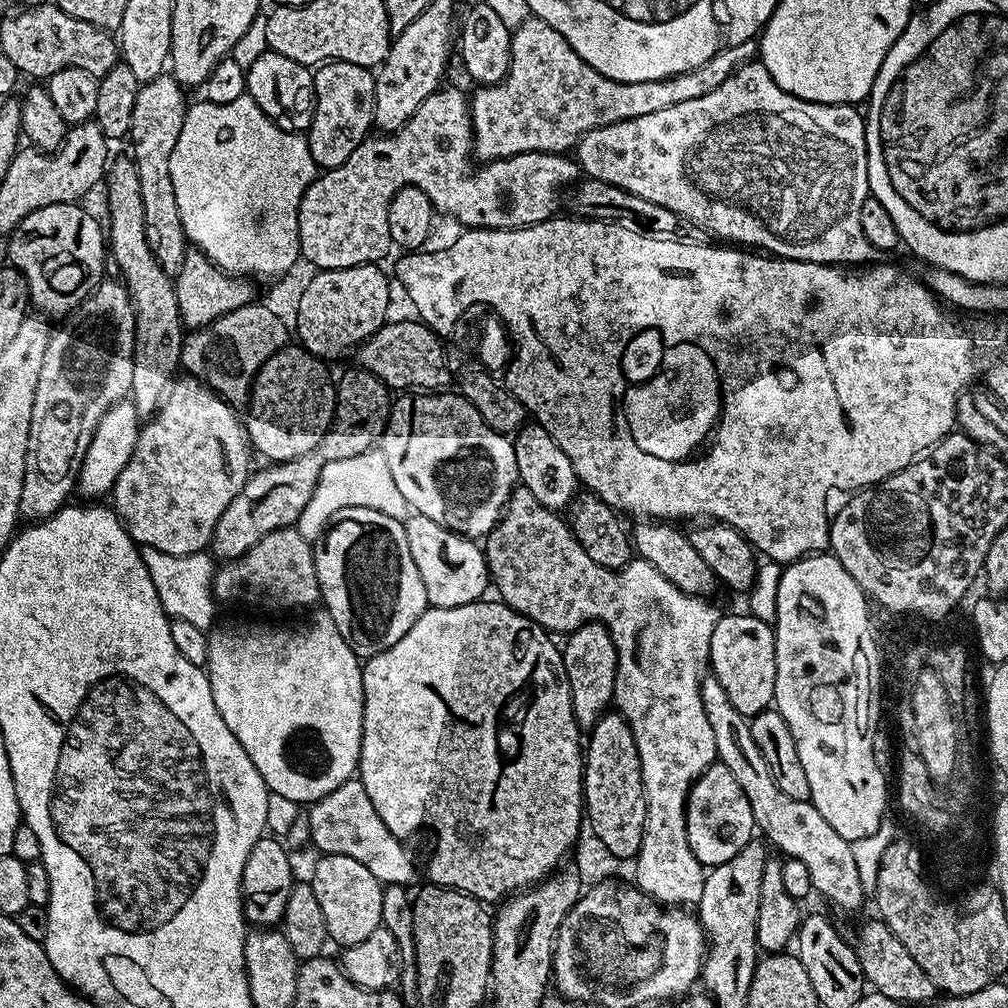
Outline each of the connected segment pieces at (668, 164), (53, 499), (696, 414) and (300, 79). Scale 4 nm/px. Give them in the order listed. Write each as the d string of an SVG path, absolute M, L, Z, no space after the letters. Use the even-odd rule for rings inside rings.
M749 62L700 98L690 98L690 102L678 102L678 106L666 106L666 110L654 110L654 114L642 114L638 118L619 120L610 126L590 130L576 145L574 156L585 177L613 184L630 194L638 194L638 198L658 202L658 206L666 206L666 210L674 210L679 216L685 216L713 237L721 236L724 239L721 241L736 246L751 246L786 260L805 260L811 264L833 266L864 266L875 261L878 256L878 249L870 243L866 234L862 234L862 202L870 199L864 122L865 117L859 107L851 104L815 104L798 98L782 90L782 86L770 78L763 64Z
M119 279L97 284L77 308L63 317L60 329L48 338L38 390L34 390L34 410L30 410L30 438L26 442L26 470L22 478L21 517L28 522L47 520L69 503L68 495L78 484L80 467L102 414L131 393L134 382L134 334L136 315L128 290Z
M676 340L674 344L660 342L660 360L654 368L654 372L642 380L632 380L626 370L622 372L620 380L620 394L616 400L614 412L622 418L622 424L626 426L630 438L636 442L638 448L648 452L656 460L664 460L670 464L686 466L686 454L692 444L706 444L706 456L714 450L718 442L718 434L724 426L726 416L726 390L720 380L720 370L716 364L700 350L700 344L694 340Z
M264 50L261 56L256 56L246 68L248 87L246 94L258 102L264 113L283 124L287 131L297 134L307 133L312 124L312 115L316 109L316 91L314 90L313 69L307 64L294 62L294 58L286 58L286 54L278 54Z

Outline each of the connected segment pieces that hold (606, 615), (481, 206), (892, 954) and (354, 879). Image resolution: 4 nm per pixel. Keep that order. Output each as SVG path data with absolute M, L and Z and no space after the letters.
M523 486L513 488L512 496L508 499L508 505L504 507L500 520L496 523L495 528L488 533L482 547L484 549L484 559L488 561L488 571L494 581L494 588L500 591L499 599L503 603L509 604L515 612L529 616L535 624L540 625L541 628L552 634L557 634L556 632L567 634L589 622L603 624L604 629L610 634L616 651L616 677L614 678L614 690L612 691L612 704L615 711L619 712L620 717L630 726L630 730L634 734L634 742L636 743L640 769L642 770L644 797L646 798L646 822L642 830L642 842L640 843L640 851L634 857L634 865L636 864L636 880L634 879L634 884L637 889L645 892L647 896L651 896L657 904L665 906L699 905L702 898L702 886L704 885L706 868L705 865L698 862L698 858L694 858L694 850L690 850L690 838L686 838L686 806L688 805L688 792L692 789L693 782L711 764L717 763L718 760L716 747L714 746L714 730L710 726L709 720L706 719L706 709L702 707L700 678L709 663L710 638L714 634L714 626L720 621L721 609L716 609L711 604L713 602L711 599L703 596L691 596L682 590L678 590L678 586L674 586L674 582L662 578L662 574L658 574L658 570L654 570L654 566L650 566L650 562L645 560L633 558L628 561L628 565L625 568L614 569L598 566L598 562L594 562L594 558L590 558L590 554L586 554L586 550L582 550L582 546L573 538L567 519L559 511L542 506L542 502L538 502L538 498L534 498L534 494L530 494L530 490Z
M441 86L435 92L430 94L430 98L426 98L426 102L422 102L422 106L418 106L416 111L405 124L396 131L389 131L387 134L372 134L368 139L363 140L358 146L358 150L354 150L354 154L350 154L350 158L346 158L346 162L342 162L342 166L330 168L321 171L313 180L311 186L302 194L302 202L298 206L298 238L300 239L300 254L306 261L309 260L313 264L313 269L323 270L325 268L349 268L350 266L358 266L359 264L375 264L383 261L383 256L390 249L390 241L387 230L387 212L391 204L391 200L398 194L400 188L408 185L417 187L429 196L433 209L437 213L445 212L448 216L453 216L458 223L464 224L469 229L473 228L528 228L531 224L541 224L543 220L553 219L557 215L556 207L561 207L562 196L560 200L560 191L564 187L575 185L578 180L578 164L571 155L561 154L559 152L523 152L522 154L514 154L507 156L501 160L489 160L481 163L481 168L472 168L472 160L474 161L474 137L472 135L472 113L470 111L470 100L460 88L447 88Z
M873 918L866 921L860 928L860 937L854 940L854 947L856 957L859 958L864 971L865 981L871 987L873 984L876 987L873 989L879 995L894 998L906 1006L924 1004L927 1000L932 1002L937 999L936 983L928 977L926 970L922 970L922 966L918 966L918 962L914 962L910 950L906 950L906 946L898 942L898 938L885 926L883 920Z
M321 855L311 886L322 906L328 939L333 945L347 946L363 942L374 934L376 928L381 927L384 888L362 862L354 862L354 858L345 856Z

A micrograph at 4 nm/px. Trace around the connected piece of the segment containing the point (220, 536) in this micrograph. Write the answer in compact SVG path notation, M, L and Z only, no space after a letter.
M353 366L349 372L344 372L334 384L336 394L336 408L332 411L332 426L326 434L322 434L322 442L318 442L318 446L314 446L314 450L310 450L306 454L302 454L298 458L290 458L289 460L281 460L279 462L269 463L268 468L260 468L251 473L245 480L242 490L234 498L234 502L230 502L230 506L226 506L226 510L222 510L222 516L218 518L218 522L214 526L212 534L212 543L210 552L217 561L227 562L236 560L246 550L252 548L274 530L279 528L290 528L296 523L296 519L302 514L302 510L306 506L306 502L310 500L316 483L320 477L320 471L330 462L338 462L342 458L354 458L354 454L362 454L363 452L373 451L377 447L378 441L381 439L384 426L388 422L388 414L390 411L390 389L388 385L377 378L374 374L370 374L365 368Z

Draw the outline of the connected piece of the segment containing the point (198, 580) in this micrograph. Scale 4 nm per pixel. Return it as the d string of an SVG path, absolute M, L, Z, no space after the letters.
M143 546L140 548L140 559L146 562L146 570L150 570L154 590L158 590L158 598L164 611L172 620L185 620L205 630L213 627L211 624L216 620L218 601L212 595L214 560L207 551L179 556L154 550L154 546Z

